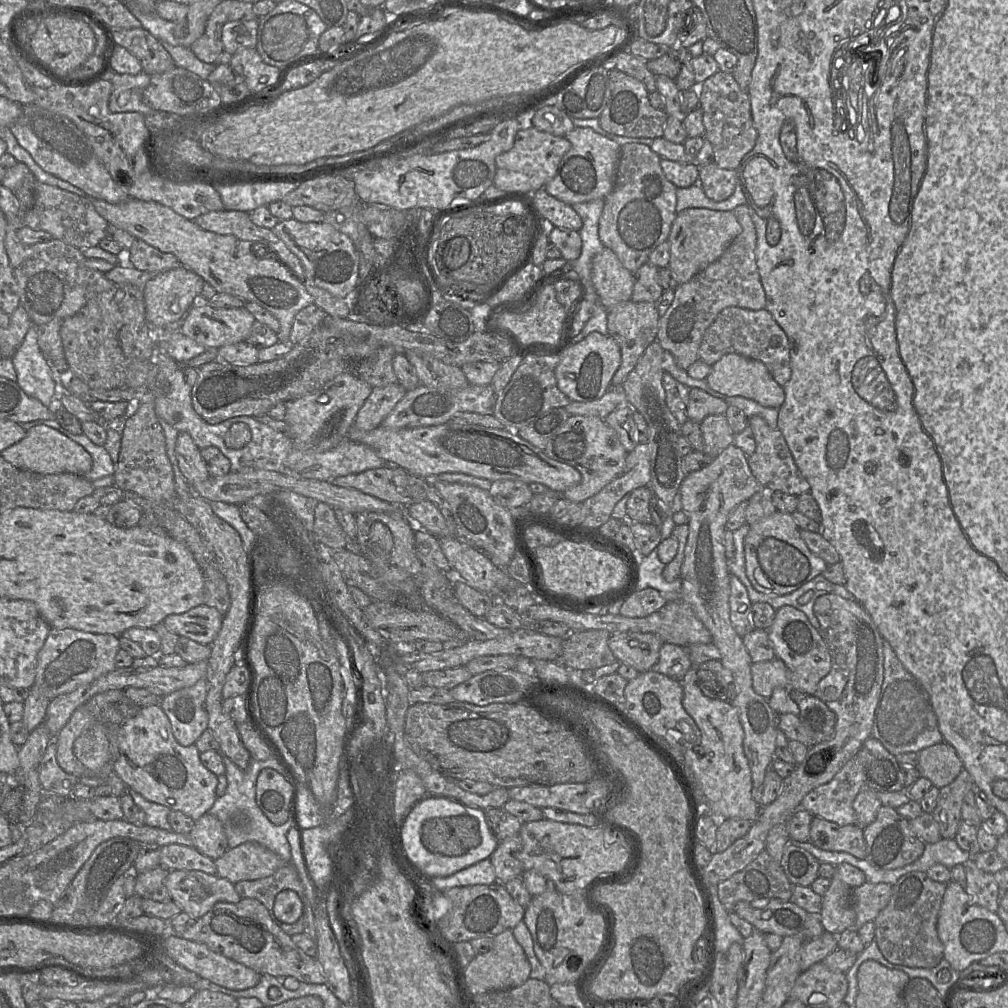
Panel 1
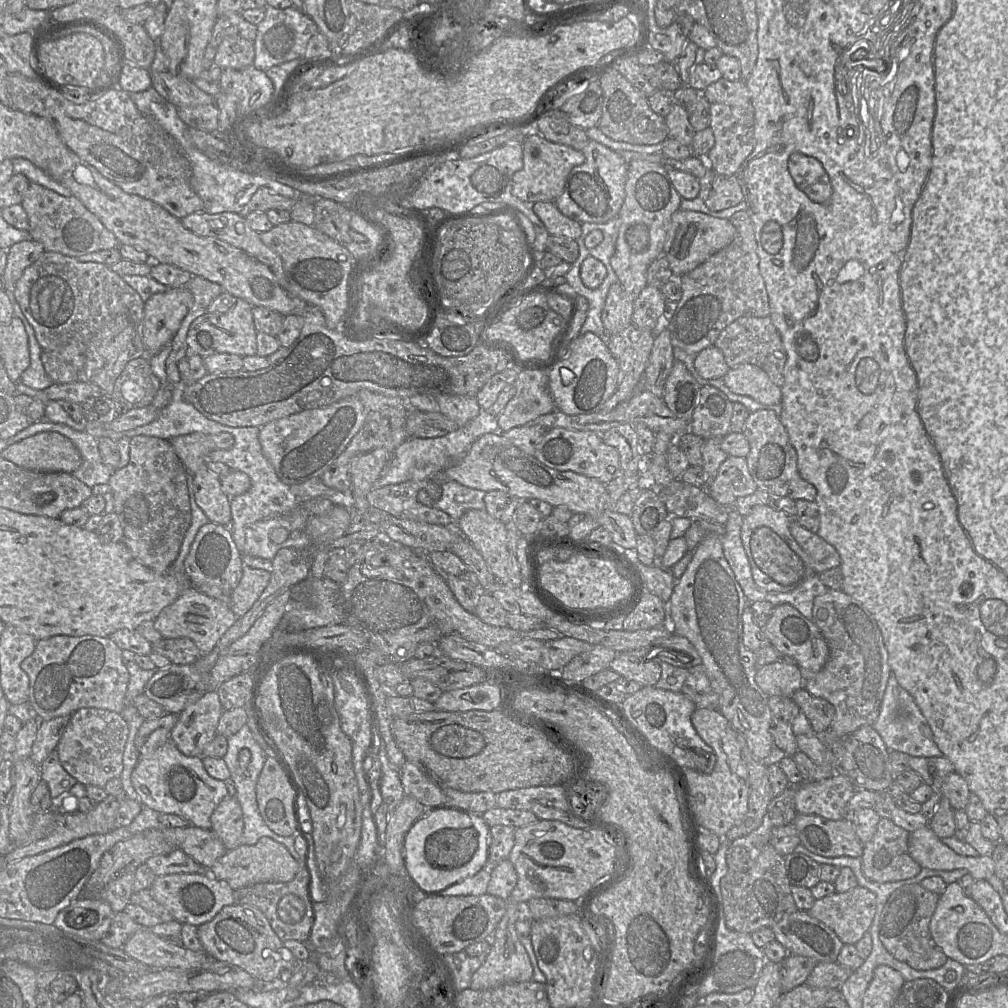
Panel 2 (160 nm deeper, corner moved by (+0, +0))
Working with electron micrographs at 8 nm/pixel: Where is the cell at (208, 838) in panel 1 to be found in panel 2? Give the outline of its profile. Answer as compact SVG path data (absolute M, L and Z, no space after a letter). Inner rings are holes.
M228 796L217 806L211 816L211 831L223 842L228 851L242 844L243 813L235 796Z

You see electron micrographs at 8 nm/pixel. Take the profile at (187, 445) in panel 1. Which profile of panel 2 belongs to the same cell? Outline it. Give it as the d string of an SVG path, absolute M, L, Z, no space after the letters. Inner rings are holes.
M206 463L192 476L192 479L196 503L209 522L229 527L230 502L222 490L219 476L212 472Z

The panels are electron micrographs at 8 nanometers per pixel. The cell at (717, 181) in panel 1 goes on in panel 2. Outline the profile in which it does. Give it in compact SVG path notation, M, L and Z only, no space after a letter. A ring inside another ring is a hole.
M717 174L704 203L712 211L721 211L736 206L743 200L744 195L737 176Z

